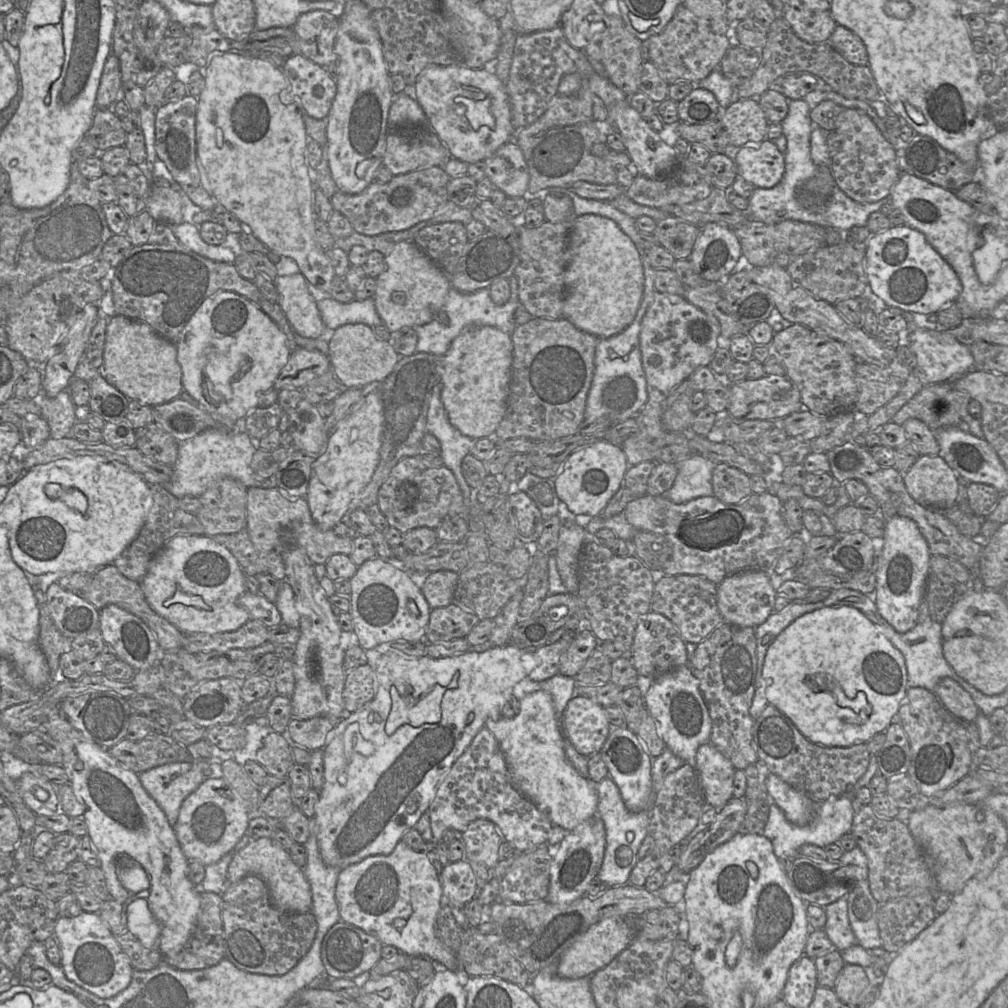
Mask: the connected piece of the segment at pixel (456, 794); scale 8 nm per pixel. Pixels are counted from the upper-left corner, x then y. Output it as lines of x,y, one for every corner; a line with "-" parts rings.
485,726
453,764
449,774
438,788
428,812
434,848
442,841
447,829
454,828
463,833
472,821
479,818
493,822
503,840
519,853
547,845
553,826
547,815
513,785
499,744

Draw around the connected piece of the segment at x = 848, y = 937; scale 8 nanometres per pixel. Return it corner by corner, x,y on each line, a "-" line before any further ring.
841,898
824,907
826,924
824,932
838,951
845,950
857,944
857,939
851,929
848,918
848,903

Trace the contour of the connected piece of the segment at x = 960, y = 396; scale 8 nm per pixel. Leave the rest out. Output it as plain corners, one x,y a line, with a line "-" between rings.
950,382
932,384
922,388
916,393
892,418
896,424
902,425
910,418
916,418
929,426
932,431
946,427
957,427
978,438
984,438
981,423
978,418
972,417
968,412
971,397
963,391
955,389

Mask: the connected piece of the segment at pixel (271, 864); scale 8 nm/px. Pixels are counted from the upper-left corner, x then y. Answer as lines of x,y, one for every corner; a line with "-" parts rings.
258,838
249,842
234,855
227,874
229,883
249,874
260,876
268,886
273,905
284,913
311,912
311,887
303,869
292,861
289,851
272,838

